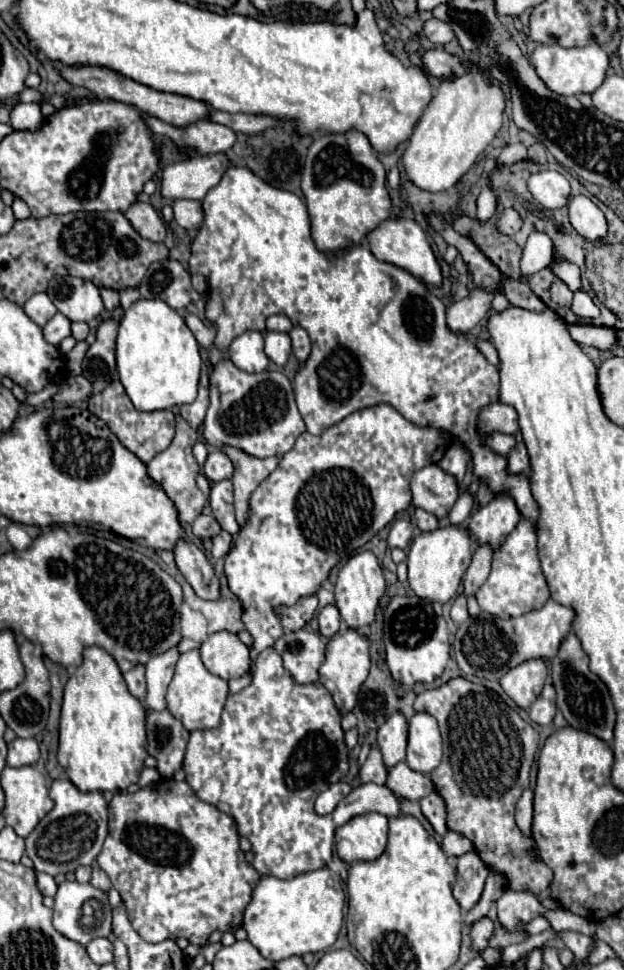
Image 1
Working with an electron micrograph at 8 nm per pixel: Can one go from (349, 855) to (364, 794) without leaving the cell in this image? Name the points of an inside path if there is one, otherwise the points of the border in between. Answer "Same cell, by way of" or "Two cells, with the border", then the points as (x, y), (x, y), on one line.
Two cells, with the border (335, 853), (335, 833), (339, 827), (345, 825), (353, 817), (377, 812), (381, 813), (381, 815), (386, 815), (388, 818)

